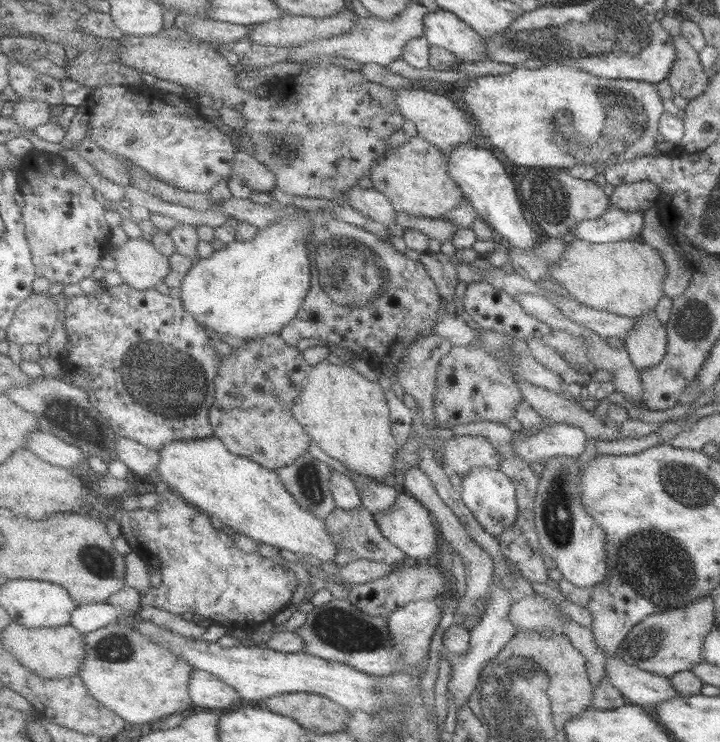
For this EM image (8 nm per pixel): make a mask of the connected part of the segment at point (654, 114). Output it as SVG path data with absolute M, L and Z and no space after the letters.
M553 63L533 70L516 66L511 73L471 78L461 84L469 84L469 86L463 86L463 101L468 112L479 126L483 138L487 138L495 150L505 152L505 156L509 156L509 160L519 164L519 166L531 166L531 168L535 168L535 166L543 166L543 168L545 166L557 166L557 168L565 168L565 170L577 165L591 166L592 169L600 165L607 168L618 163L631 161L636 157L655 155L655 136L658 134L658 122L663 112L663 106L654 84L635 80L595 78L591 74L585 74L585 72L577 70L577 68L557 66Z

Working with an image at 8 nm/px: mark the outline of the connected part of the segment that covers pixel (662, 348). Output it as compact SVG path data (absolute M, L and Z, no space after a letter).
M648 310L647 314L634 318L632 327L624 336L624 348L628 352L628 357L632 365L637 369L646 369L659 364L666 351L666 328L655 317L654 310Z

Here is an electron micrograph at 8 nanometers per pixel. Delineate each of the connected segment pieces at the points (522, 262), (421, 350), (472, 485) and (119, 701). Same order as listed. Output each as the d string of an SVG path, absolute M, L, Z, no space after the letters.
M548 237L533 250L509 248L509 263L514 272L531 281L540 282L549 279L547 269L560 260L562 250L567 246L568 239Z
M437 333L429 335L422 342L411 343L407 347L407 354L402 358L402 362L398 364L397 376L402 388L413 396L417 406L422 410L425 424L429 428L439 428L435 420L434 396L437 390L438 368L441 359L451 352L454 346L452 342Z
M484 466L472 470L470 474L464 476L464 489L461 494L470 512L476 516L476 520L488 534L497 539L517 523L519 516L517 488L511 477L499 469L493 470Z
M113 622L87 633L84 646L84 665L78 675L101 704L119 713L132 726L156 724L169 714L185 712L195 705L190 695L190 680L195 668L128 624Z

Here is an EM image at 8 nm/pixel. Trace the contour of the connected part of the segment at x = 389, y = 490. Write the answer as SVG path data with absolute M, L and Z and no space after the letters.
M356 473L358 477L354 480L359 495L363 498L363 506L373 515L391 512L391 506L395 506L399 498L399 490L393 488L389 481L381 482L366 474Z

